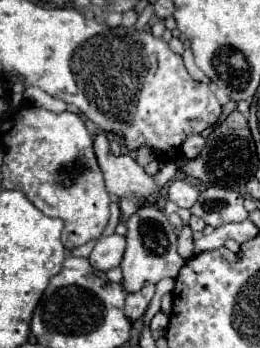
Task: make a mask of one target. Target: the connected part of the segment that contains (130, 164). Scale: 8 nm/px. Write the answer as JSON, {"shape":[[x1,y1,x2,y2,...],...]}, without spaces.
{"shape":[[105,133,95,139,95,153,99,159,99,167,105,175,107,191,117,197,145,199,159,187,165,187,178,170,177,165,169,161,155,177,147,175,145,169,131,155,111,155,109,139]]}

